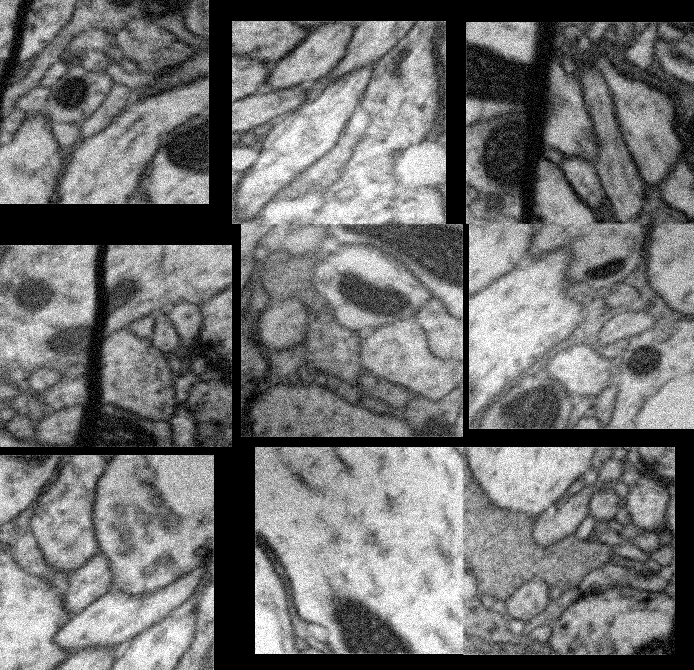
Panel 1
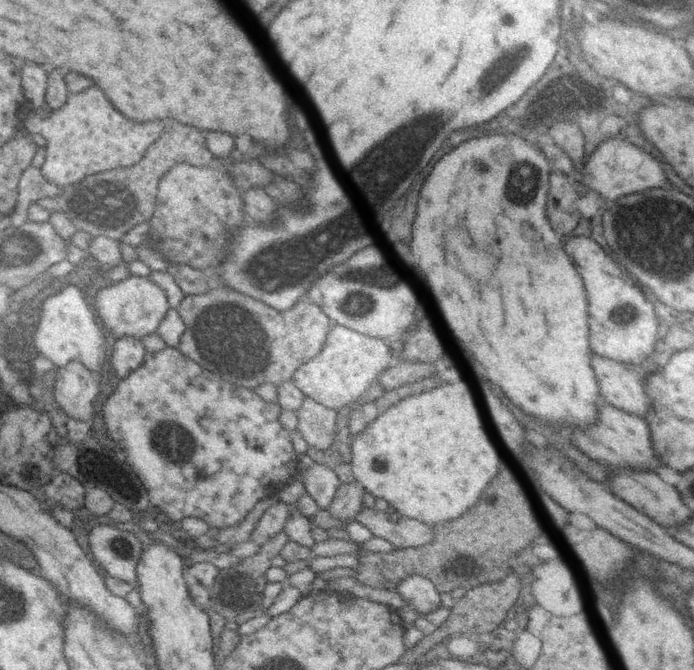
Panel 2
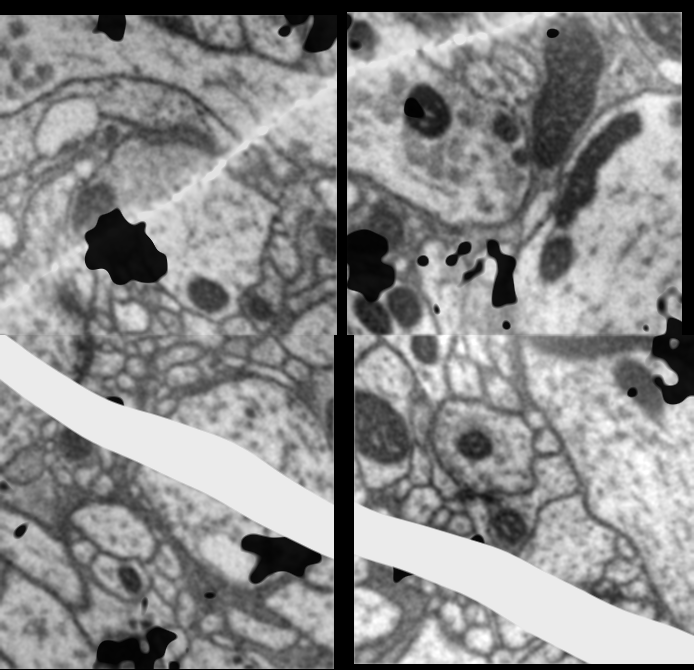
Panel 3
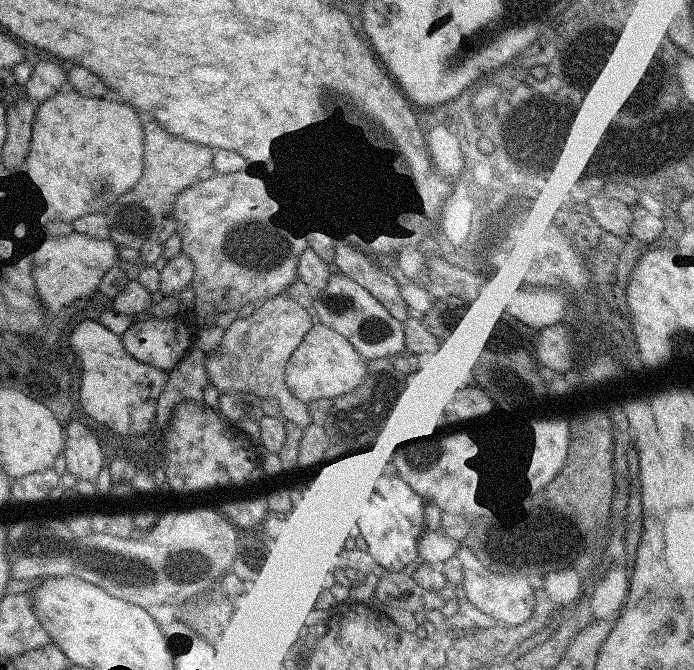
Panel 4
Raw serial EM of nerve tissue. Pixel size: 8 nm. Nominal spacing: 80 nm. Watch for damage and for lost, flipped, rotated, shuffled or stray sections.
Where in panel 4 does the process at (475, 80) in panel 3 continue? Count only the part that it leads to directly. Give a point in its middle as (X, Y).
(613, 217)

